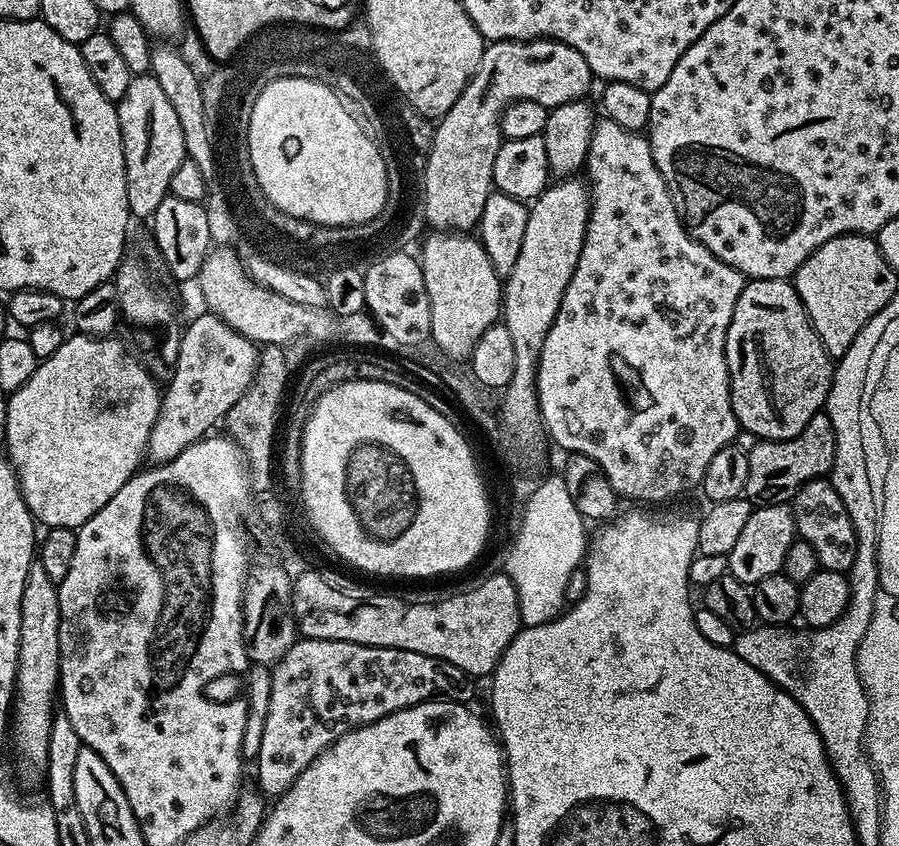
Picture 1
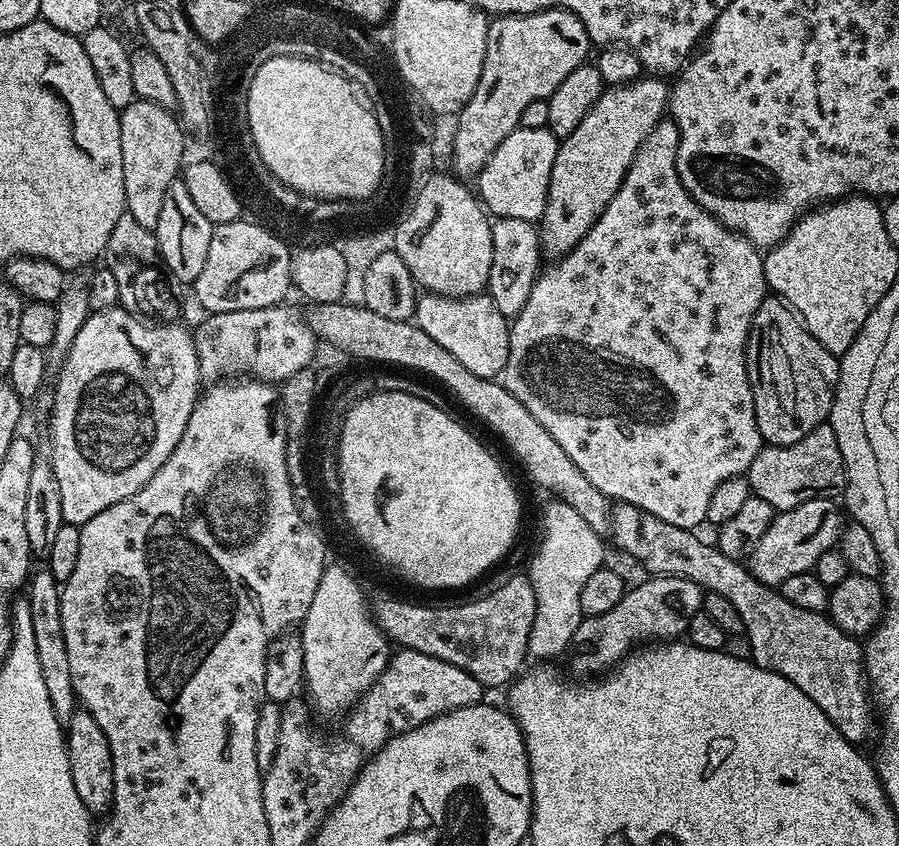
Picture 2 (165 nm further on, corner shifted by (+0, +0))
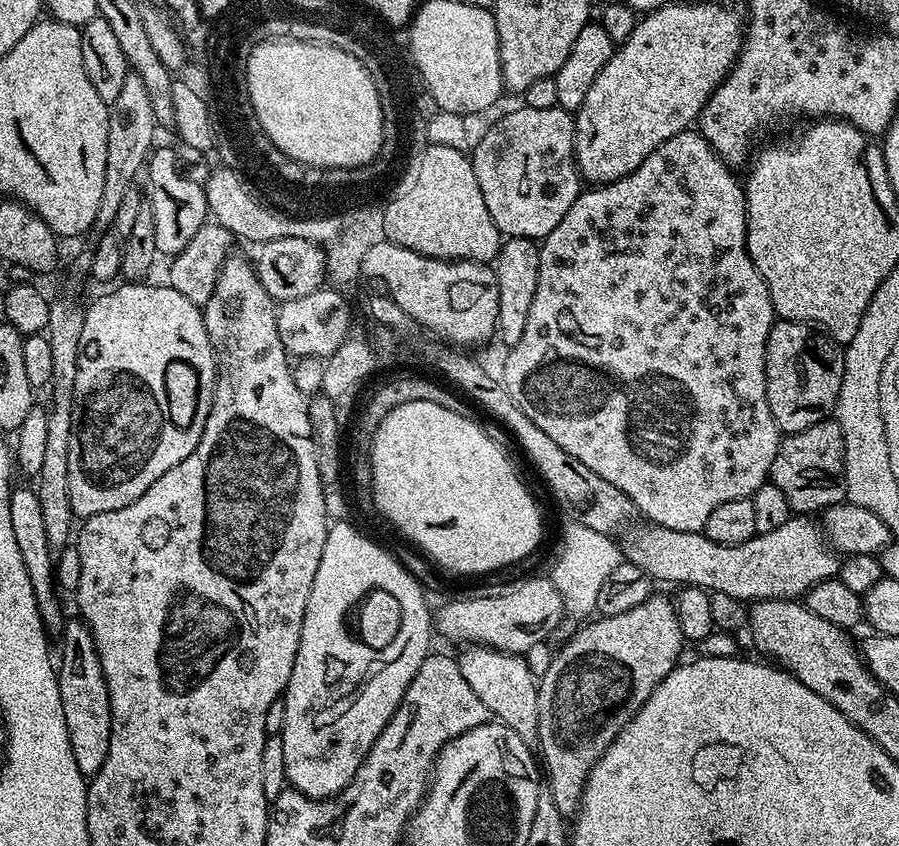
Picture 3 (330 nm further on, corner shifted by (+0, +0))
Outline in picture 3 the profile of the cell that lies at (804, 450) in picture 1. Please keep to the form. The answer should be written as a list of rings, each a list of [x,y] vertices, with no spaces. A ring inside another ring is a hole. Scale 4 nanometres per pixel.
[[[829,418],[801,432],[785,435],[772,463],[770,483],[778,486],[782,494],[786,494],[786,502],[790,502],[793,513],[796,514],[820,514],[824,509],[841,503],[845,499],[846,489],[844,439],[840,423]]]

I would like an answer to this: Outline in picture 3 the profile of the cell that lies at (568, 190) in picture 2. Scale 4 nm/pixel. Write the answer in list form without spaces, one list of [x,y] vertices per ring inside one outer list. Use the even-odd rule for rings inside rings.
[[[666,2],[661,8],[655,8],[653,12],[641,15],[637,19],[634,34],[630,34],[630,38],[613,51],[610,62],[606,62],[606,66],[602,66],[602,74],[598,74],[598,78],[594,78],[594,86],[590,86],[590,91],[586,94],[586,102],[582,102],[582,106],[576,109],[574,113],[576,121],[576,166],[581,177],[592,186],[612,184],[615,180],[626,178],[626,174],[638,170],[638,166],[642,166],[644,159],[655,148],[662,146],[662,142],[674,138],[674,134],[689,131],[699,121],[700,112],[714,94],[716,87],[727,78],[728,71],[736,65],[736,60],[740,56],[740,48],[744,44],[745,31],[746,20],[741,9],[739,12],[738,9],[731,8],[728,4],[672,4],[672,2]]]

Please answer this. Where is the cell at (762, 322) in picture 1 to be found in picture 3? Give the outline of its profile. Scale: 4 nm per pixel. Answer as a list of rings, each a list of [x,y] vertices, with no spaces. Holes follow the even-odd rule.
[[[777,319],[766,342],[764,369],[766,402],[770,402],[770,414],[774,414],[781,433],[801,432],[835,413],[844,373],[844,353],[815,327],[799,320]]]

